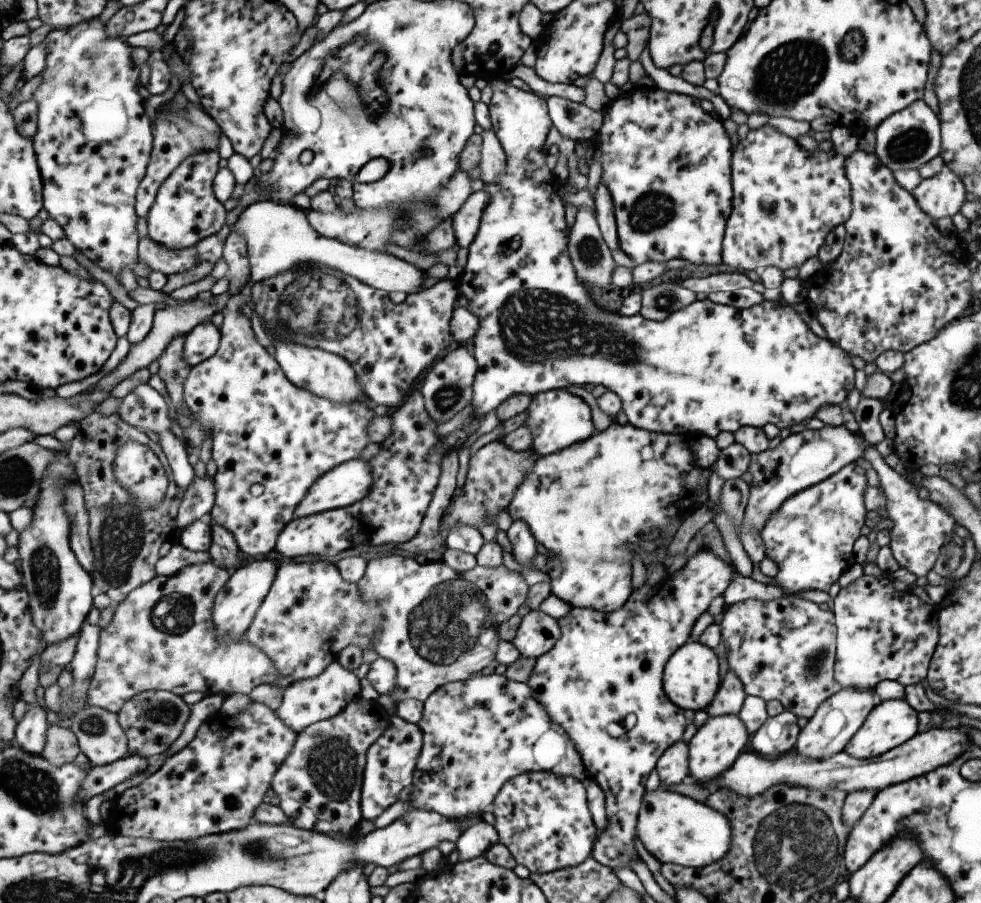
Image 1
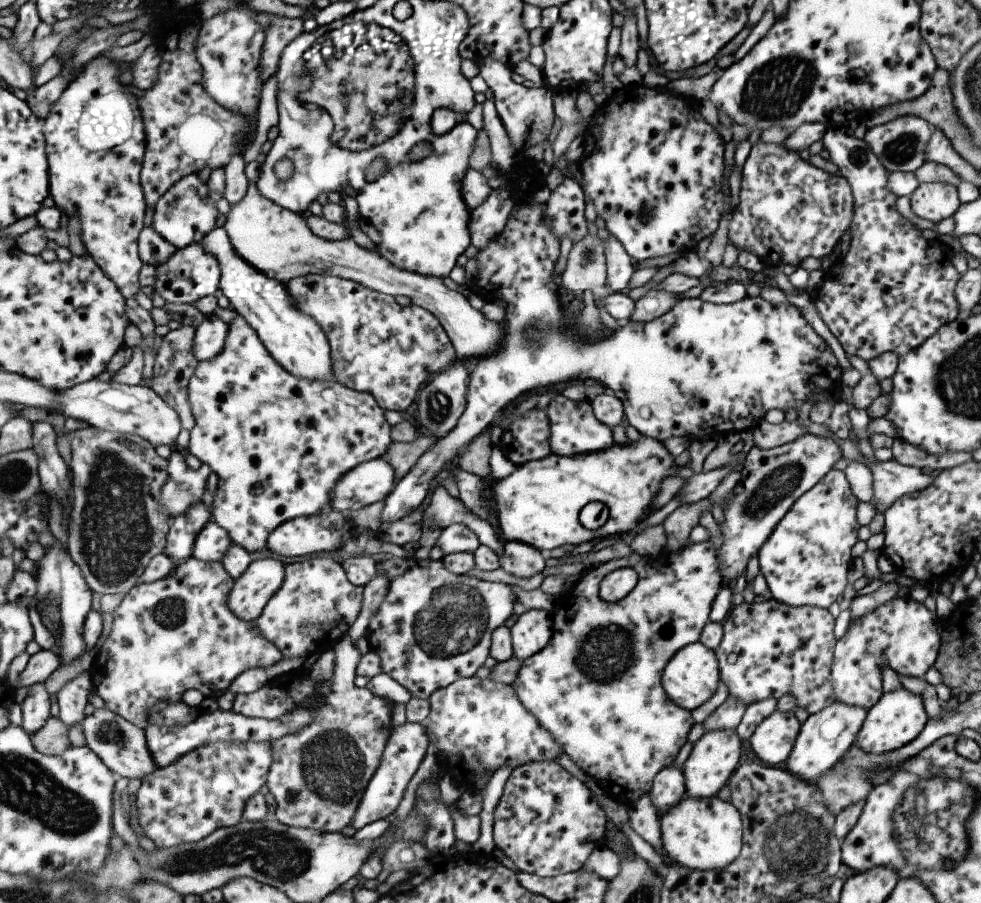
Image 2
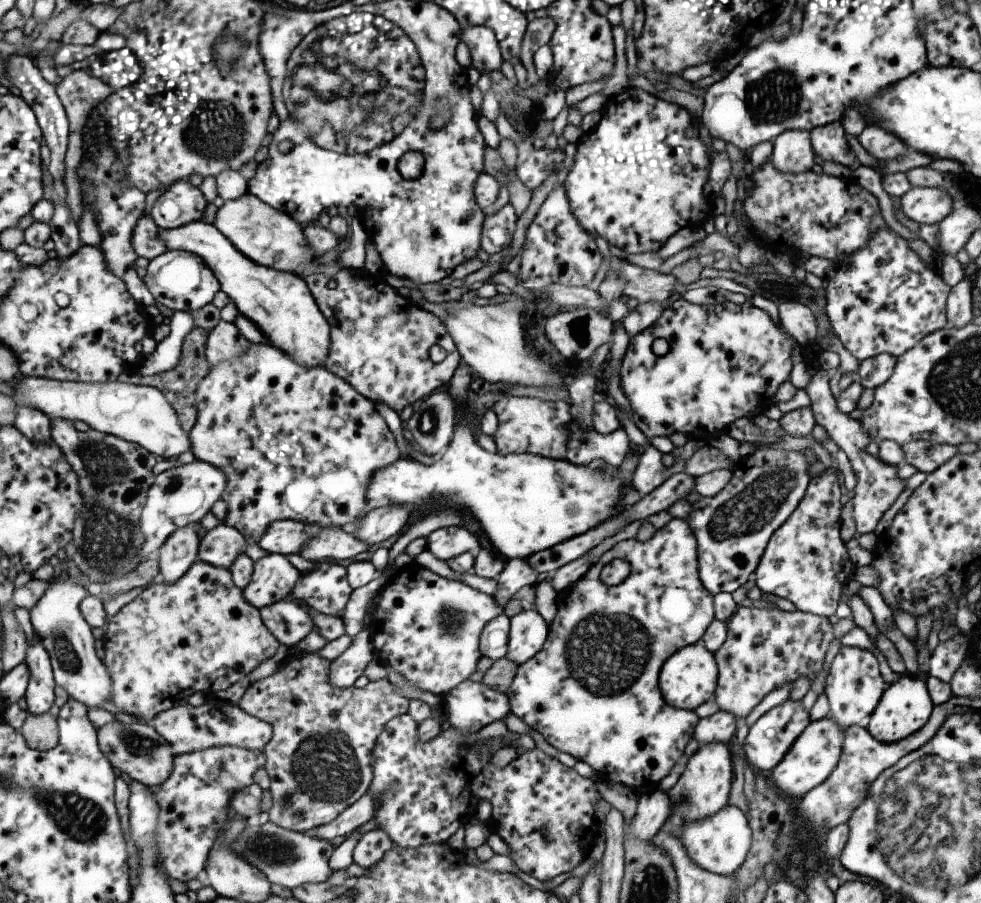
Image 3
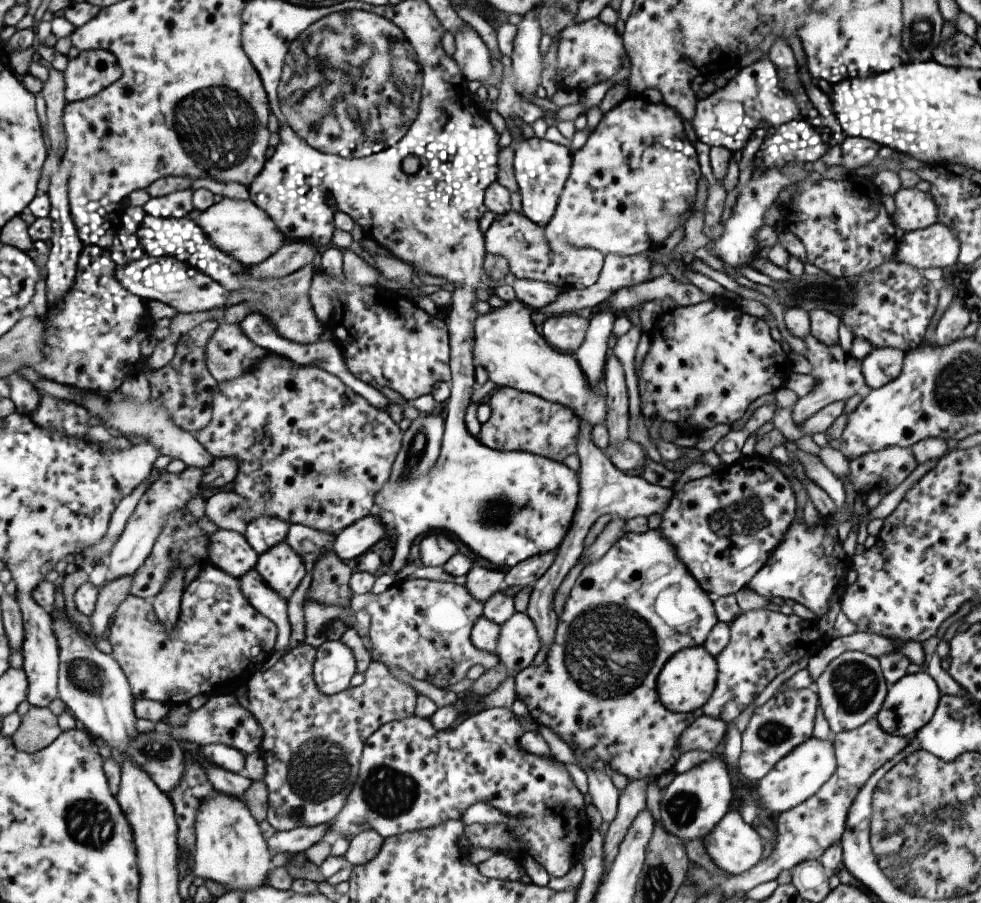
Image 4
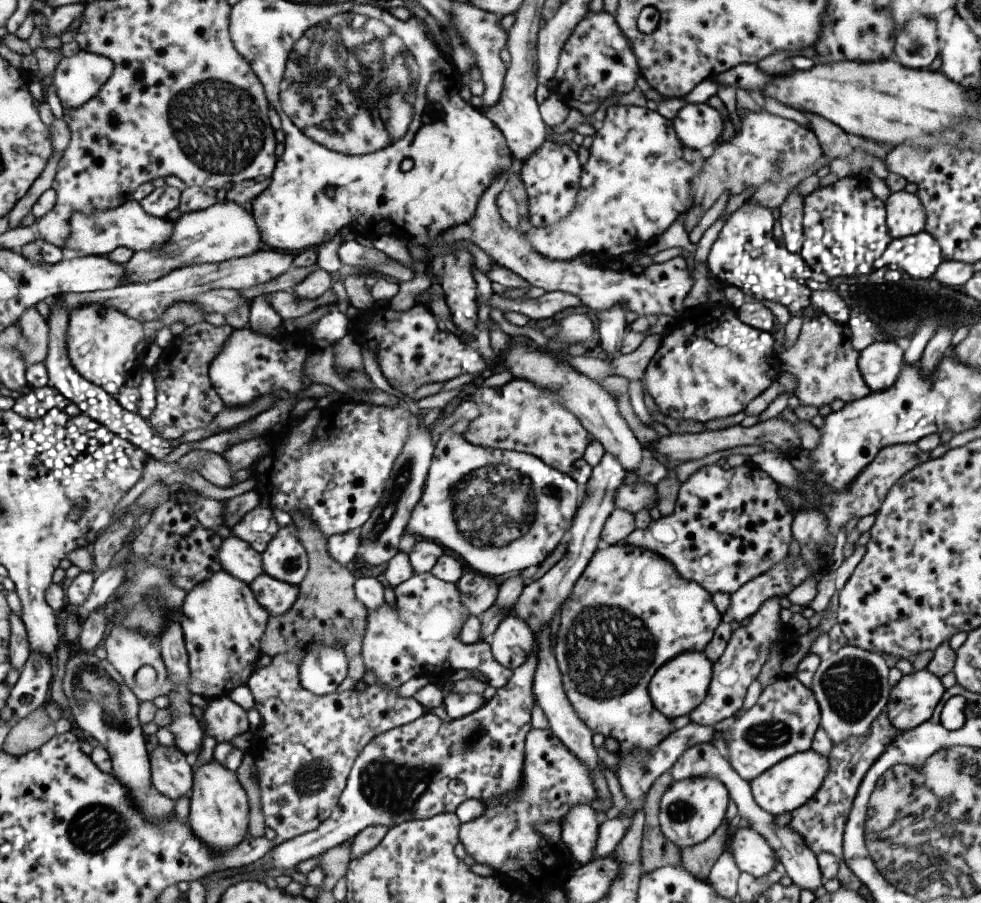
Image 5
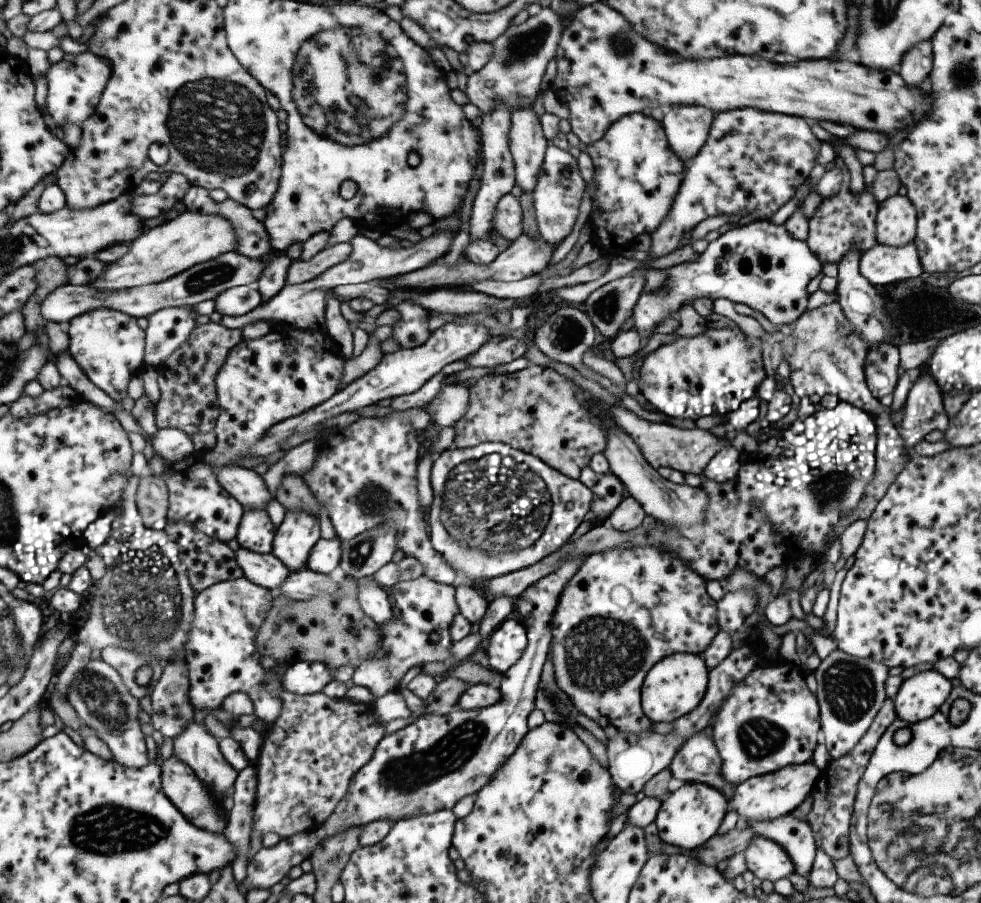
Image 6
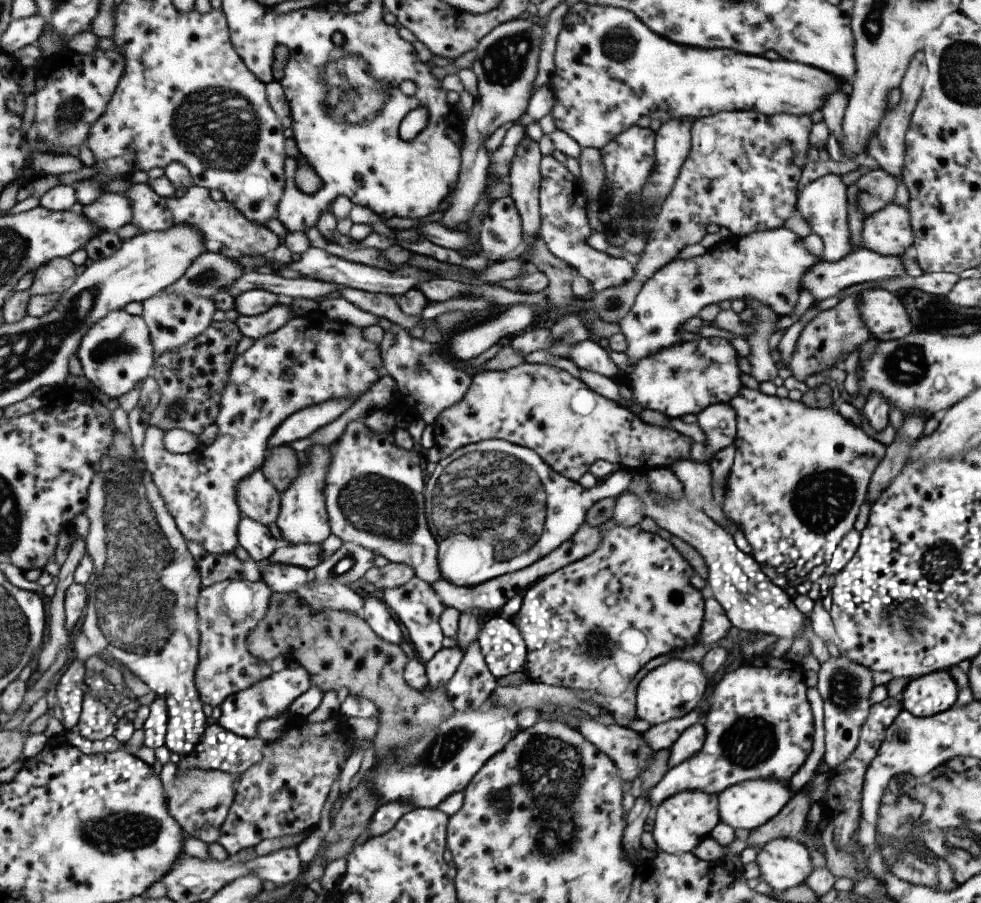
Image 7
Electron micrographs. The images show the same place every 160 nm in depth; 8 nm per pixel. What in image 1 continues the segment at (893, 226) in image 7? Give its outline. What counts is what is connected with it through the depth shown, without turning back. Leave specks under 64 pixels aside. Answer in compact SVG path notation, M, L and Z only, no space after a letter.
M951 171L937 174L920 181L910 192L917 206L932 219L951 218L965 201L964 179Z

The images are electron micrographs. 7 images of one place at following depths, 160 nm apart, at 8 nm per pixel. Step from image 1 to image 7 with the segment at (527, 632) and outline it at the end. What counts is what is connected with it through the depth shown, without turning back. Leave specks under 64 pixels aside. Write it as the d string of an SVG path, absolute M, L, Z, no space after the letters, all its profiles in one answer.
M501 613L481 625L475 642L495 679L523 670L527 647L518 628Z

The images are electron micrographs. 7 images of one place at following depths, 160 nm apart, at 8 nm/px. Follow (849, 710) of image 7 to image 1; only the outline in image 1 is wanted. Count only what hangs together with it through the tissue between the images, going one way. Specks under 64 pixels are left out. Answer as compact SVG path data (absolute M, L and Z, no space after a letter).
M889 571L877 576L862 573L857 579L839 589L830 608L836 626L836 651L832 675L843 687L873 688L878 682L898 682L902 687L920 683L926 678L929 661L938 639L938 608L919 600L908 590L897 591L891 585Z

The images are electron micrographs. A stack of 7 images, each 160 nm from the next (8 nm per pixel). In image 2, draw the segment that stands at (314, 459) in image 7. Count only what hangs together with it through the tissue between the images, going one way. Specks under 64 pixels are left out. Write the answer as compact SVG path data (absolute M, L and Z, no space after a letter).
M273 558L252 560L227 593L229 612L241 622L253 622L281 586L284 565Z

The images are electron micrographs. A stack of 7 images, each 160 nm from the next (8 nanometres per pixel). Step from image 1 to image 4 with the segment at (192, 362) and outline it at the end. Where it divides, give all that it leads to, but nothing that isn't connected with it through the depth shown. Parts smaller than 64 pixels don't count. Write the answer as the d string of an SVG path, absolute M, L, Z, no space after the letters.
M224 320L206 342L204 361L211 376L220 381L237 376L243 367L266 354L263 347L245 336L239 325Z

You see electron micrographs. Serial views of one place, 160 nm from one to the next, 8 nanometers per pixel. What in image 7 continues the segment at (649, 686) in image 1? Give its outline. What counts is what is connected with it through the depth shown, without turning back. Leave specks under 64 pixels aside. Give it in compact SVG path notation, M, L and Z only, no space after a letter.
M608 520L597 527L602 532L599 546L596 546L582 559L557 569L555 572L535 581L522 594L520 609L509 620L518 628L519 634L527 647L528 653L524 662L523 672L528 677L528 680L535 679L537 682L546 685L571 689L571 692L579 693L580 697L601 697L601 700L619 699L633 704L637 686L634 676L644 664L647 664L649 660L656 656L663 656L663 654L669 654L673 650L683 650L683 648L689 648L697 644L696 641L700 636L700 628L704 620L704 598L701 592L689 581L695 569L690 564L687 564L686 560L683 560L678 549L669 541L665 541L657 534L654 535L641 530L638 524L625 528L617 526L613 521Z

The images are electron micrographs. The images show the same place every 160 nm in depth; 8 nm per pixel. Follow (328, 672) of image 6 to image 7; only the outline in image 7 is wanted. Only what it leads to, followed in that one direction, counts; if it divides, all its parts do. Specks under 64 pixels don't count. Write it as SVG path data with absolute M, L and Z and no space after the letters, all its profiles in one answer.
M289 664L279 672L272 672L268 677L261 679L249 688L227 696L218 706L220 716L216 722L230 733L246 739L253 739L257 736L256 728L259 722L286 714L291 702L309 687L308 672L301 666Z

